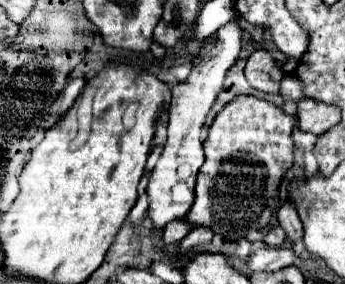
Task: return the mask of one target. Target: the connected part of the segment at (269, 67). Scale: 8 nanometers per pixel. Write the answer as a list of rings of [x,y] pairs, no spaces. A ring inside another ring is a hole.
[[[257,49],[251,53],[245,65],[245,77],[251,87],[265,91],[265,93],[277,93],[279,83],[285,77],[283,69],[273,61],[269,51]]]

